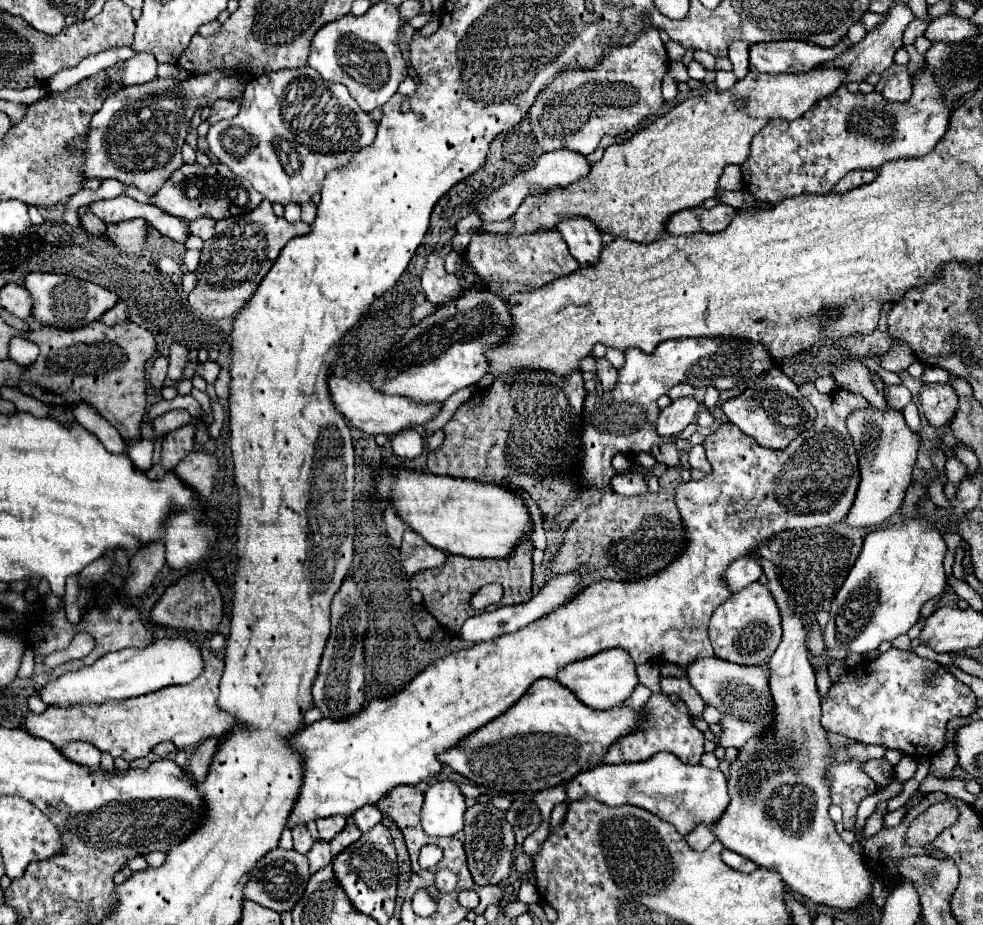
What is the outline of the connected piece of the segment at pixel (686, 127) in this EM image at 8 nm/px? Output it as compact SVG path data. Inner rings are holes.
M812 69L800 75L758 75L748 73L728 91L706 91L704 95L686 99L676 105L668 115L652 121L648 127L634 133L622 145L610 145L600 159L590 169L590 175L564 187L552 189L542 195L530 195L514 213L514 227L506 233L506 237L516 237L520 233L538 233L542 229L556 229L560 219L584 217L596 225L600 233L608 233L612 237L624 237L636 243L652 243L664 235L664 223L668 215L698 207L706 199L716 197L718 179L726 165L742 165L750 153L750 141L768 121L772 119L798 119L802 117L818 99L830 95L836 85L844 81L844 73L840 69ZM736 99L744 99L746 107L736 109Z

